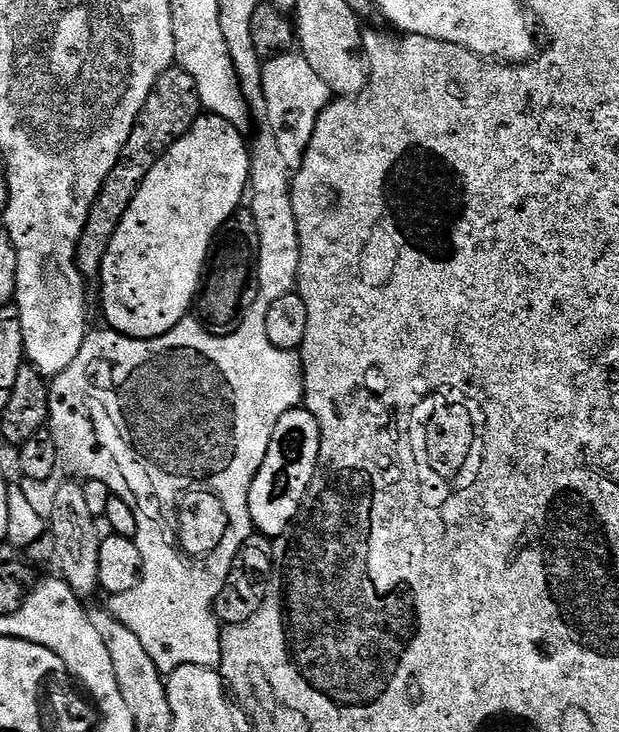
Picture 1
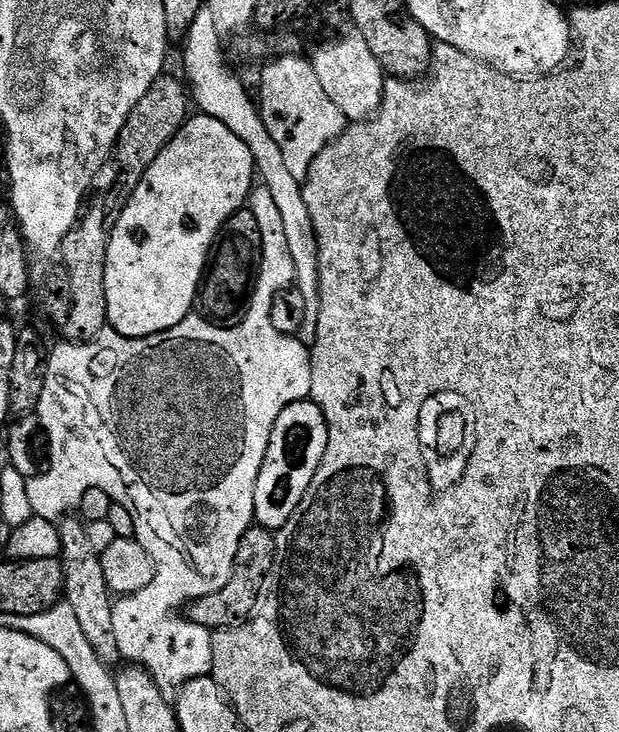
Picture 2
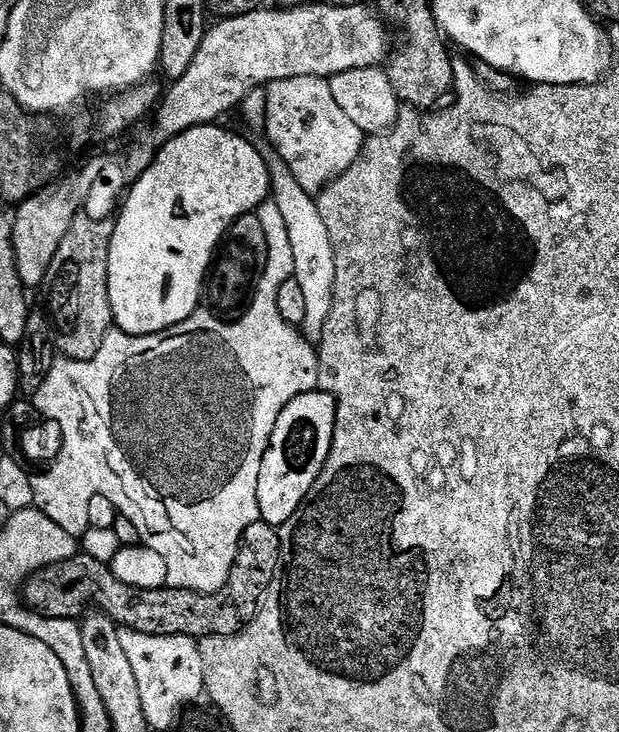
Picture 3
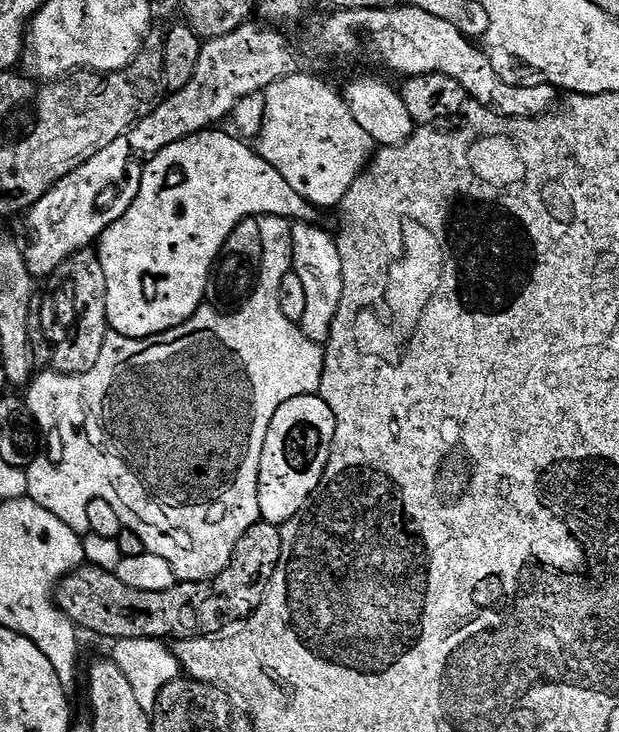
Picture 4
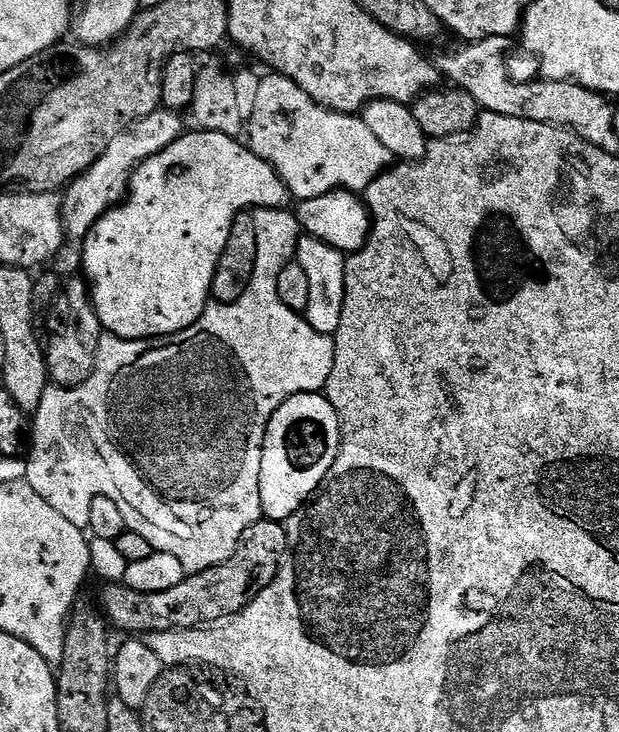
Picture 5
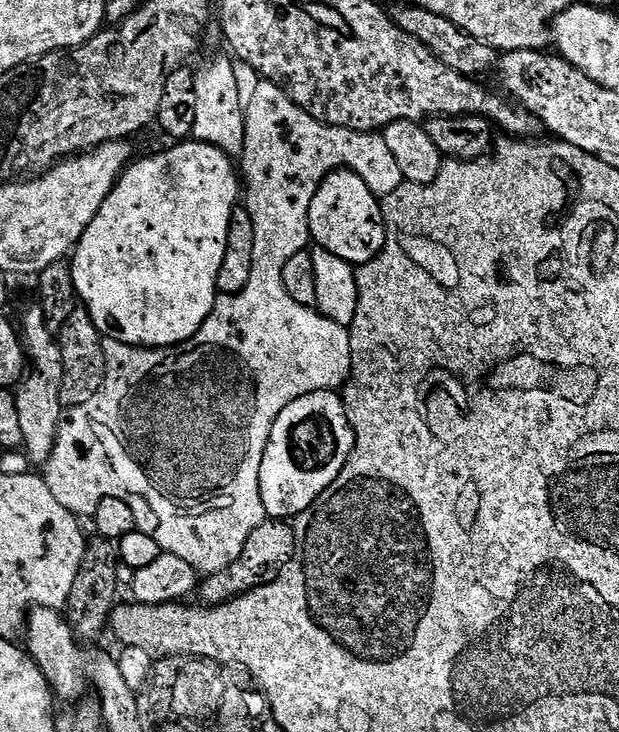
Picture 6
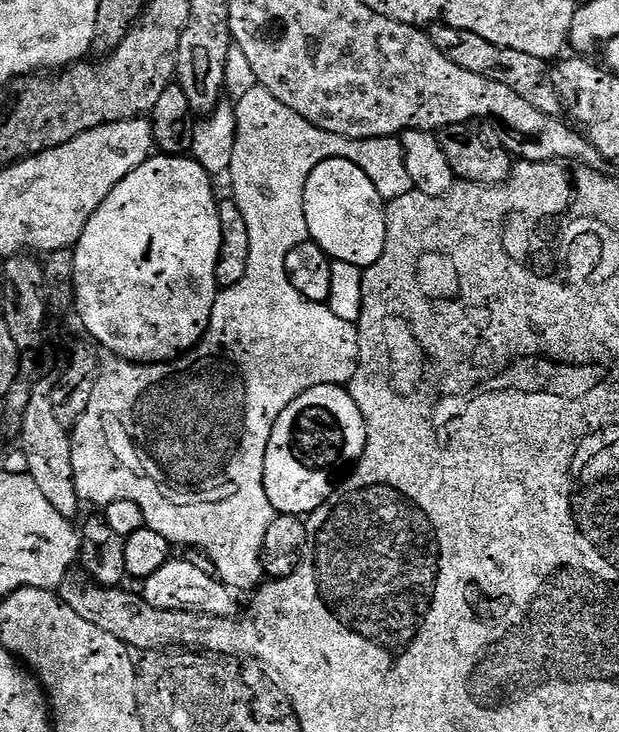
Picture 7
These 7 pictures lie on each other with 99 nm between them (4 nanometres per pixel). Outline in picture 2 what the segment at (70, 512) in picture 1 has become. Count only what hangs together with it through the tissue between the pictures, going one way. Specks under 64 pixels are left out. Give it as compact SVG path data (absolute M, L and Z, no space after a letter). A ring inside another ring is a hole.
M69 514L59 521L58 527L61 540L59 559L64 569L63 599L78 617L78 626L82 626L82 634L86 634L86 642L94 646L94 654L98 654L103 664L115 665L115 660L119 661L121 654L118 650L118 638L114 638L114 614L112 613L114 596L109 592L108 583L102 574L100 553L90 546L87 523L84 520Z

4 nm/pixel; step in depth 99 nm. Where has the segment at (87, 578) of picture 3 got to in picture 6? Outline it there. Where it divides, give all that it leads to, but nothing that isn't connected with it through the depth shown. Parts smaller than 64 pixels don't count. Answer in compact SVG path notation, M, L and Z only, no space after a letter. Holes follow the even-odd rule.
M266 518L250 538L246 538L246 546L242 554L226 570L213 572L203 577L198 588L198 596L208 606L227 604L235 596L243 596L244 593L261 588L263 584L274 582L280 576L280 571L292 560L296 553L296 530L291 523Z

